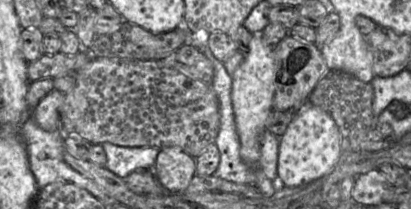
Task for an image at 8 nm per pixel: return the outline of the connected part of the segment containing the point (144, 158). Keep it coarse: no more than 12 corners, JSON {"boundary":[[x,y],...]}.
{"boundary":[[101,145],[105,167],[121,178],[152,170],[160,150],[153,146]]}

